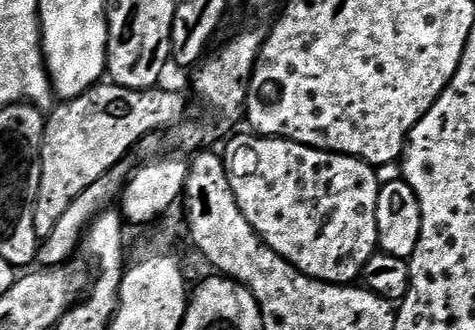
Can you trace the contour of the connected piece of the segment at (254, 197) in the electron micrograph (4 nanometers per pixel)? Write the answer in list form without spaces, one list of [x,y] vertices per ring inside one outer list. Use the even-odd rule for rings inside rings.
[[[240,132],[226,142],[227,150],[222,150],[221,156],[225,163],[225,171],[229,175],[229,187],[233,187],[233,196],[237,199],[237,207],[241,207],[241,215],[249,219],[249,227],[257,231],[257,235],[277,255],[281,255],[293,267],[297,267],[306,277],[314,281],[326,281],[329,285],[350,285],[358,282],[363,276],[365,263],[379,249],[379,236],[377,235],[377,195],[379,194],[379,180],[375,174],[376,166],[368,165],[359,157],[350,157],[344,153],[330,153],[327,149],[314,149],[308,145],[297,143],[294,139],[286,137],[260,137],[250,132]]]

